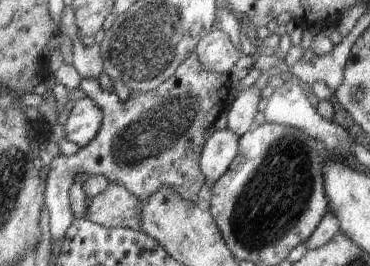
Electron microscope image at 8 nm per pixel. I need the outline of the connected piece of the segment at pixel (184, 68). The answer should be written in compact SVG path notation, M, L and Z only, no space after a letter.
M190 54L176 70L176 73L166 80L157 90L151 92L136 93L130 91L129 100L122 102L114 91L104 92L98 81L89 79L82 80L81 86L93 104L102 114L102 123L96 137L72 157L56 156L48 165L50 173L45 182L45 206L50 215L50 233L52 234L52 244L57 240L64 239L65 233L71 226L73 213L69 204L69 187L81 174L101 175L109 183L120 184L131 194L134 194L140 201L146 201L148 196L148 176L152 180L158 180L158 186L171 187L185 198L186 201L198 204L200 199L198 193L206 182L199 168L199 161L204 149L206 130L212 127L217 118L227 108L227 98L230 98L229 91L232 82L228 75L210 73L204 70L195 54Z

